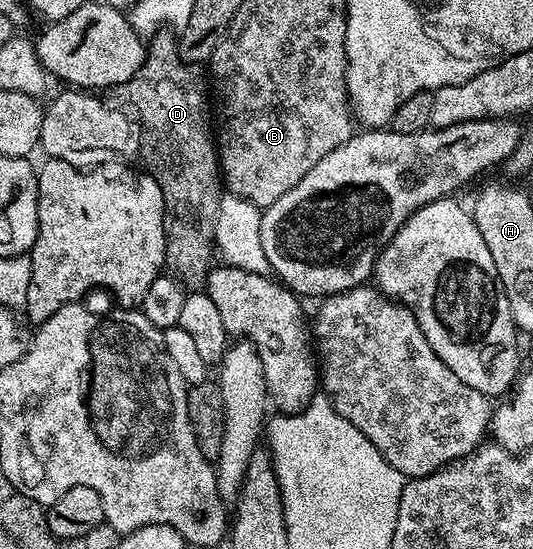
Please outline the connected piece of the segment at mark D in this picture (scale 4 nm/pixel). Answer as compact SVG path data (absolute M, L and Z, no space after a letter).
M162 30L157 33L148 41L145 50L145 61L139 66L135 80L136 83L145 84L145 88L133 88L134 86L126 86L123 84L116 84L115 87L108 89L107 100L110 105L113 106L125 106L121 104L130 104L131 107L137 111L136 119L139 121L139 156L140 159L145 159L148 165L147 171L149 175L155 178L155 182L159 182L159 190L163 190L163 202L165 203L165 268L166 271L176 277L182 285L184 285L186 291L201 292L204 291L207 283L207 277L214 267L215 261L215 241L217 235L215 234L215 226L217 225L217 219L219 218L219 202L223 195L223 177L221 175L221 161L217 155L217 145L215 143L215 132L211 127L209 128L209 96L205 93L205 84L207 88L207 76L204 71L196 64L188 64L187 61L181 57L179 50L177 49L177 40L174 33L169 30Z

